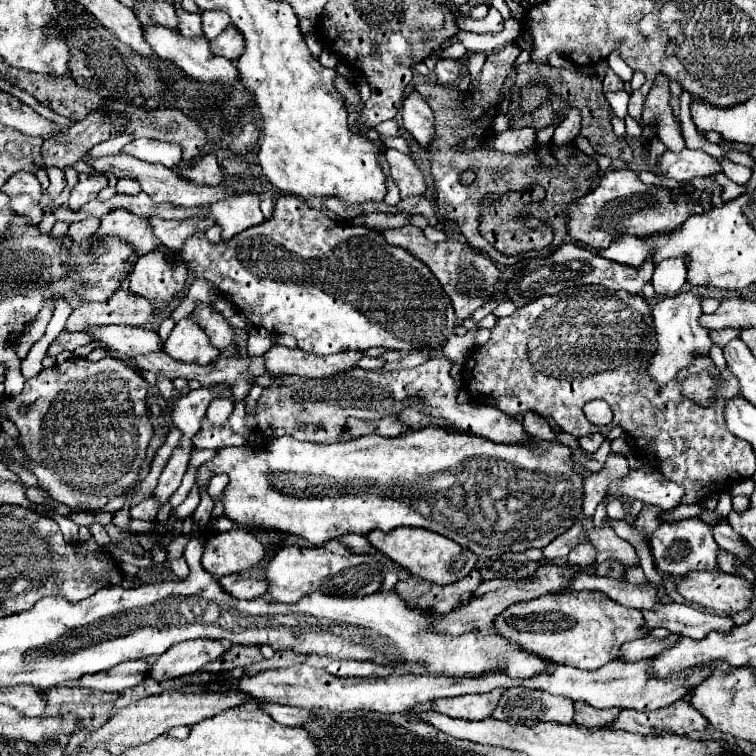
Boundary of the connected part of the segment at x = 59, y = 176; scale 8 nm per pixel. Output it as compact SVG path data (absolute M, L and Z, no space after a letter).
M49 167L47 169L47 175L49 175L49 189L47 189L47 195L51 197L51 199L57 199L59 195L61 195L61 191L65 189L65 185L67 185L67 181L65 181L65 175L63 175L63 171L61 169L57 169L57 167Z

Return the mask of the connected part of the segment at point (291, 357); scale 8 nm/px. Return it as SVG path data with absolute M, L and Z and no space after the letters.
M273 345L265 351L265 369L273 377L301 375L301 377L329 377L341 371L353 369L357 359L363 355L357 351L343 351L327 357L317 357L301 349L287 349L283 345Z

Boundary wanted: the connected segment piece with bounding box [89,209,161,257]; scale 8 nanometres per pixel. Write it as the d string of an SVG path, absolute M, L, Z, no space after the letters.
M125 209L111 211L109 215L101 217L99 229L95 231L95 235L89 237L89 241L111 239L111 235L115 235L117 239L127 239L127 243L131 243L131 247L135 247L135 257L141 257L161 245L159 239L147 227L145 219L131 215Z

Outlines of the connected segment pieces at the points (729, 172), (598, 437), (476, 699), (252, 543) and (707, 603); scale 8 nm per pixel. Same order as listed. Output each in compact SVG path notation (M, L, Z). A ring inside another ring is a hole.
M719 159L719 163L723 163L723 171L721 173L725 177L729 177L731 181L735 181L739 185L745 185L749 181L749 177L751 177L751 169L749 167L737 165L737 163L729 161L729 159Z
M591 433L591 435L587 435L587 437L581 437L581 439L579 439L579 445L581 445L585 451L595 453L595 451L601 447L603 441L605 441L605 435L601 435L601 433Z
M495 689L491 693L481 693L481 695L459 695L459 697L435 699L435 703L431 703L431 709L455 719L483 721L491 717L501 693L503 689Z
M245 527L213 535L203 553L203 569L215 577L239 573L257 565L265 557L265 547L255 531Z
M723 571L689 573L679 581L677 591L687 601L725 615L747 611L751 607L751 599L755 597L751 581Z

